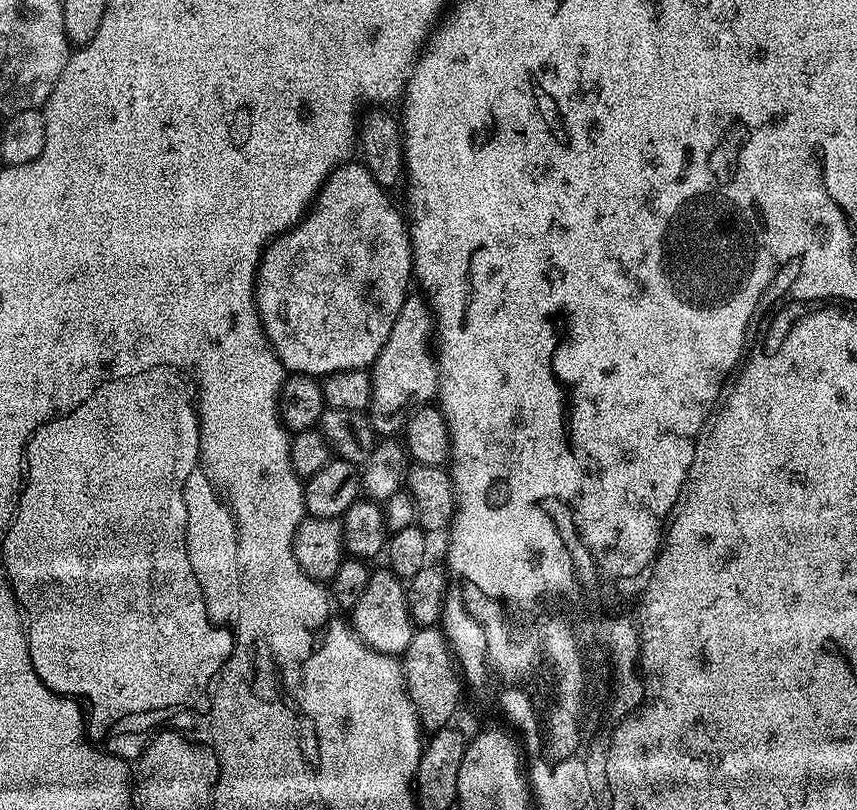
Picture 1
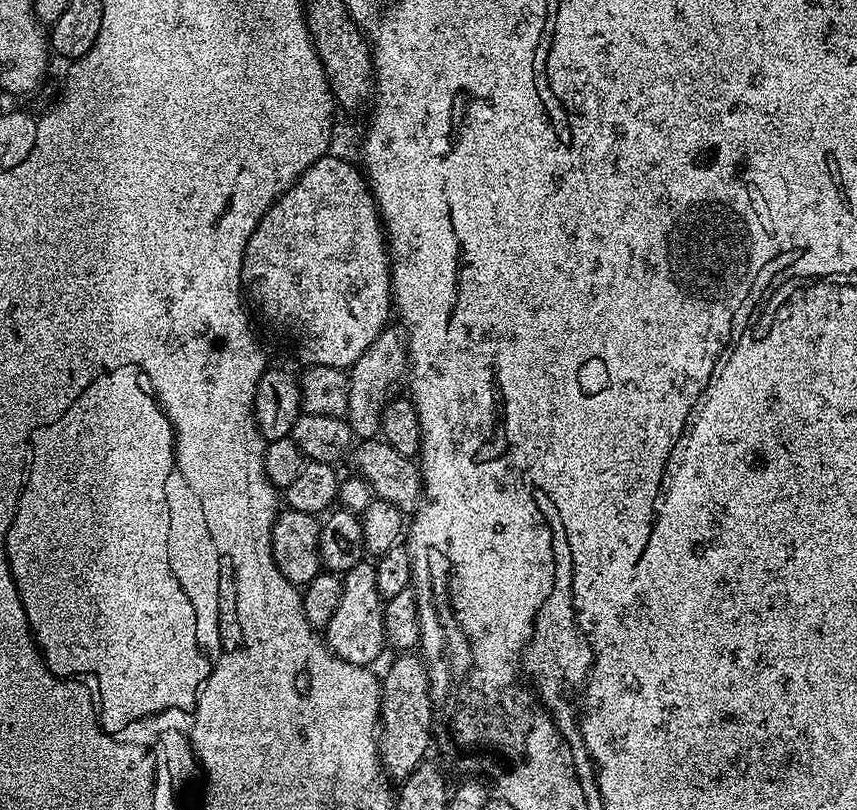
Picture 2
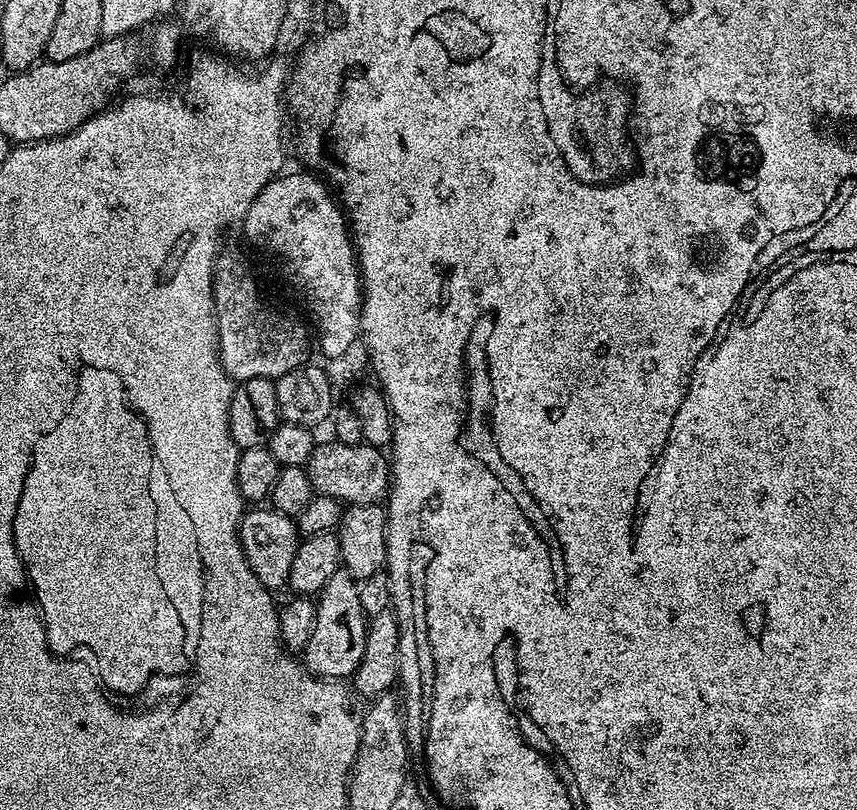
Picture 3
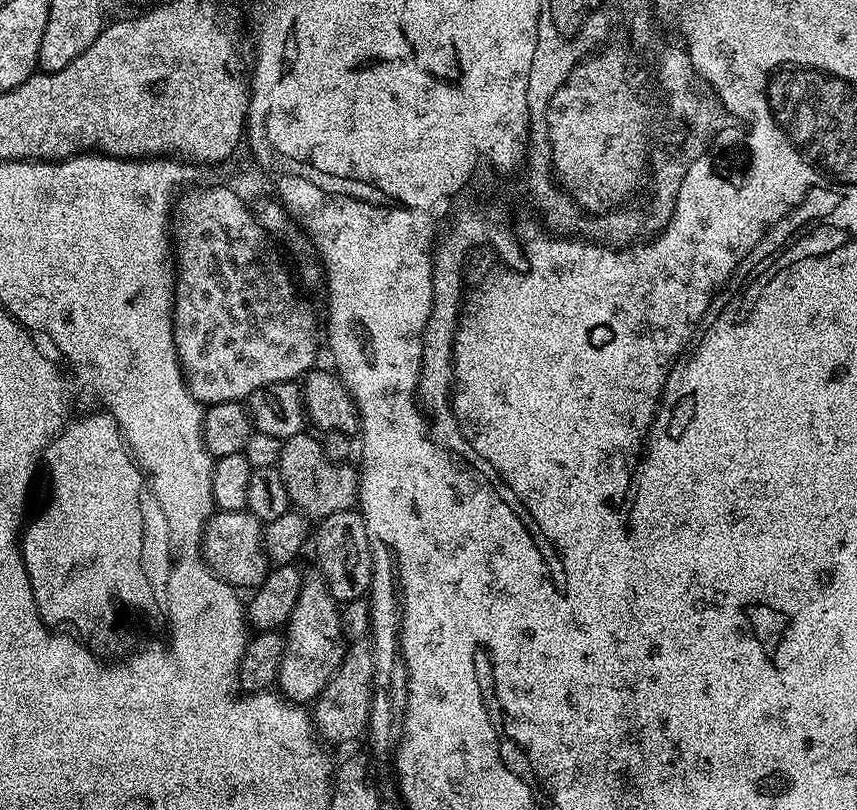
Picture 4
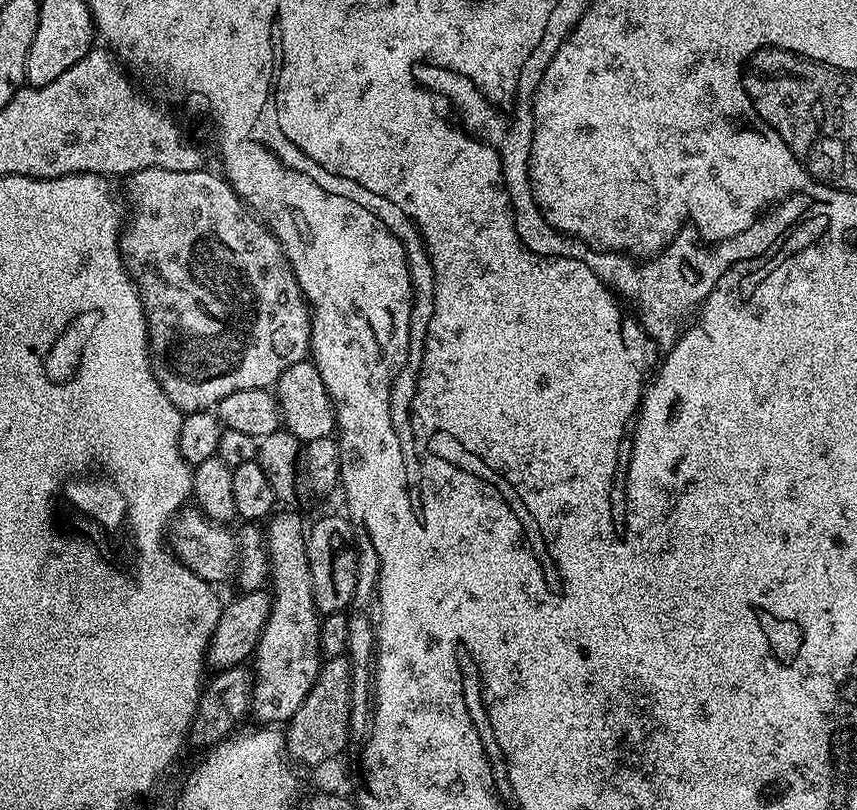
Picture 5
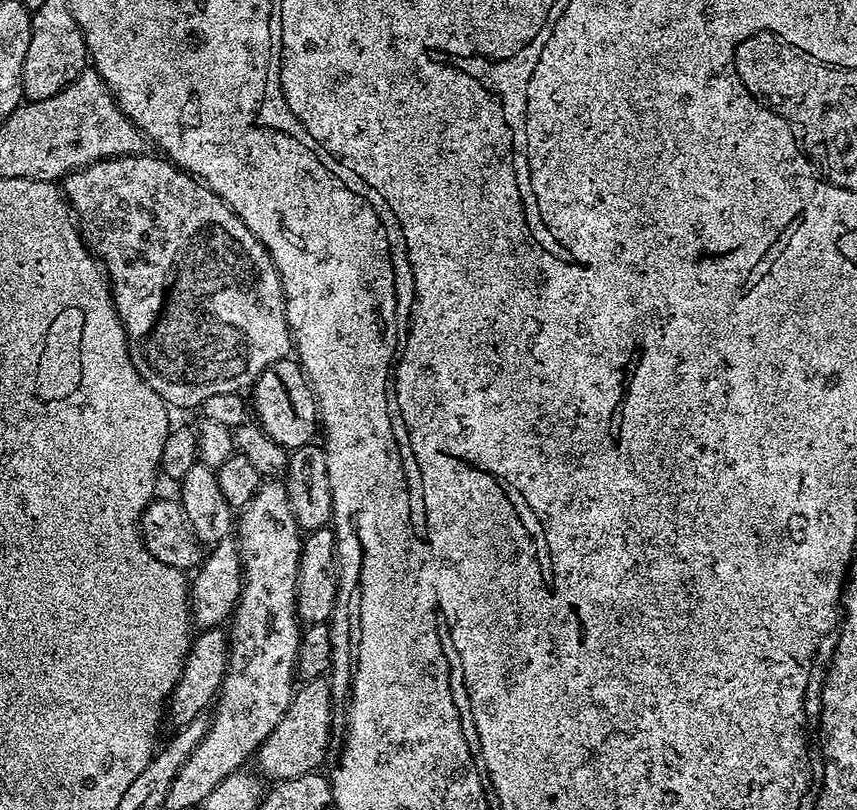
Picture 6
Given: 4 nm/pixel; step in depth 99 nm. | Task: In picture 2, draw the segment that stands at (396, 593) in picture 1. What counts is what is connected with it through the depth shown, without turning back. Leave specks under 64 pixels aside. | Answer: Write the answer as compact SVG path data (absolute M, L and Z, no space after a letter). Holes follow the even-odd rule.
M365 562L354 566L348 572L343 573L342 579L344 582L342 602L338 602L338 610L334 610L328 627L323 629L322 635L330 651L338 658L351 664L375 665L374 662L379 658L380 651L386 648L385 601L378 590L376 565L372 562Z

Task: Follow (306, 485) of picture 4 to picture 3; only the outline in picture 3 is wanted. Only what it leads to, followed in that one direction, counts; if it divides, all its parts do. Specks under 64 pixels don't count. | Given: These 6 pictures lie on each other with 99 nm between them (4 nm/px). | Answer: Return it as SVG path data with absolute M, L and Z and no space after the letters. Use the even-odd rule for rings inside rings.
M317 443L306 465L313 493L329 496L341 504L379 504L387 497L390 483L390 460L372 444Z

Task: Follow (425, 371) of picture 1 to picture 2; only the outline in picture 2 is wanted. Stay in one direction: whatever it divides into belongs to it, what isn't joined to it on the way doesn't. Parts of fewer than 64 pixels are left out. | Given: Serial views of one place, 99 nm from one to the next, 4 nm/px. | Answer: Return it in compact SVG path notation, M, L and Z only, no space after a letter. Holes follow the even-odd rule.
M385 327L384 331L370 342L370 346L354 362L348 372L348 385L350 386L350 402L348 403L348 415L346 417L353 437L360 440L371 440L380 432L380 419L388 401L393 399L396 387L400 379L405 379L410 368L408 358L408 334L399 327Z

